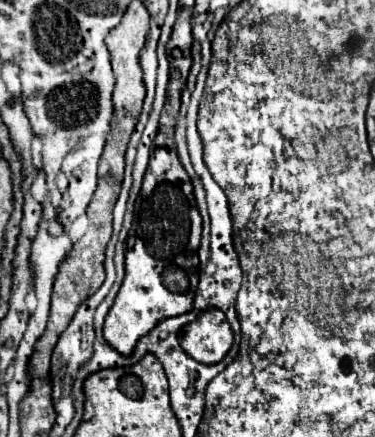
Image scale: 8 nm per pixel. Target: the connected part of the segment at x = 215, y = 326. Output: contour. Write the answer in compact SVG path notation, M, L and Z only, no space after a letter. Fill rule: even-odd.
M211 308L203 310L197 320L183 326L179 342L181 348L197 362L217 364L229 352L233 332L225 320L225 314L217 308Z

